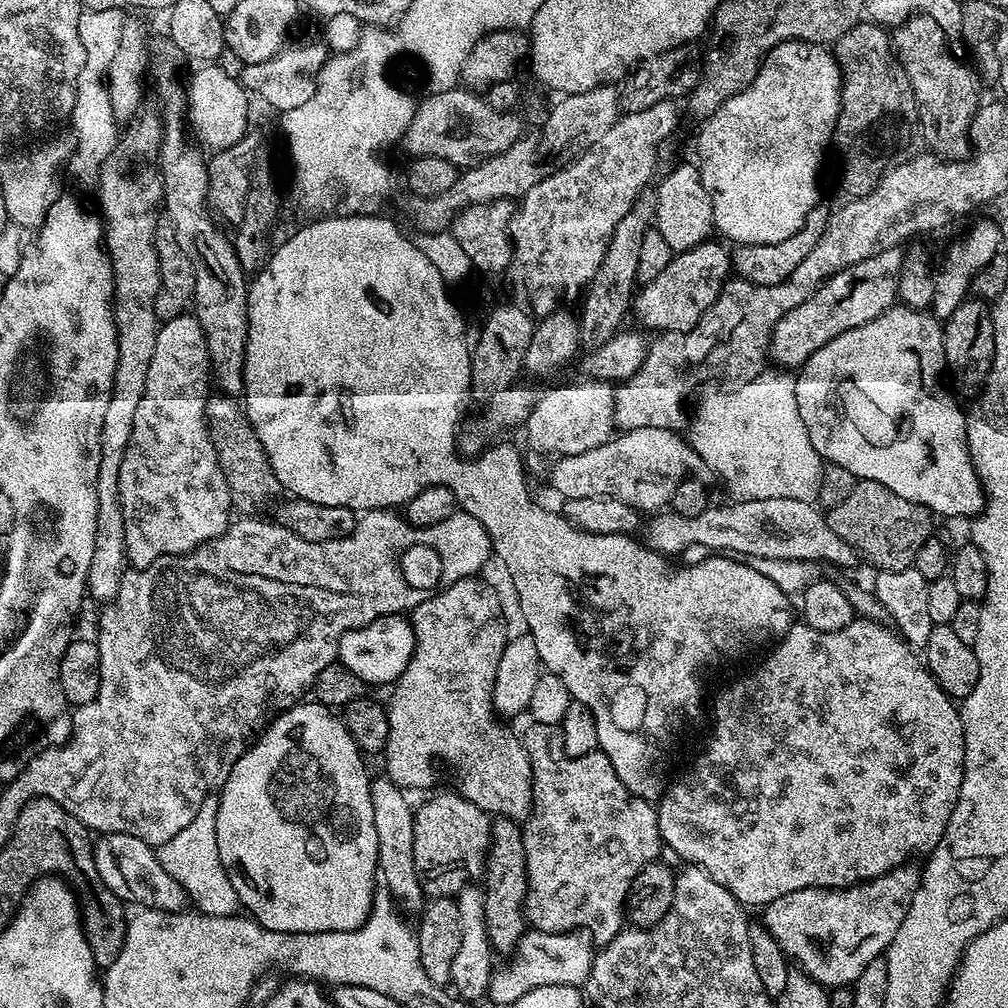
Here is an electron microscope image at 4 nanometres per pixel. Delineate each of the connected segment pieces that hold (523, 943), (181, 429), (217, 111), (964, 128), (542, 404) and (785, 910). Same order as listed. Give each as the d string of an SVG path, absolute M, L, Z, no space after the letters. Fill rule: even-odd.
M525 931L519 940L513 958L505 968L491 973L488 998L496 1004L510 1006L524 993L538 986L574 985L579 987L587 980L592 970L594 945L587 933L552 933ZM516 956L516 957L515 957Z
M181 314L165 320L157 330L157 341L154 342L154 352L150 357L149 368L145 370L145 388L141 391L141 400L134 412L132 433L122 458L120 476L120 494L122 516L125 518L126 530L126 560L133 569L139 570L150 566L150 562L159 556L180 556L184 552L193 552L198 546L218 538L228 529L232 516L232 500L234 493L230 486L226 486L226 478L220 469L218 454L214 450L214 442L208 436L208 397L210 395L210 365L208 363L208 347L206 338L202 334L202 326L195 315Z
M204 62L196 66L190 82L186 84L186 116L203 147L220 151L235 146L247 134L250 123L249 95L237 78L230 77L215 62Z
M913 14L910 19L895 25L890 35L895 54L914 90L923 143L929 144L932 147L929 149L941 158L967 157L970 152L968 131L972 129L972 120L982 103L982 97L976 93L977 81L973 73L958 57L948 53L950 41L934 18Z
M581 380L552 388L537 399L526 421L528 440L536 452L556 452L557 457L594 450L614 435L616 388L606 380Z
M912 862L899 864L885 876L849 888L803 888L790 894L782 894L774 898L774 902L763 905L762 926L776 939L789 961L811 980L818 982L826 990L840 988L843 984L852 986L862 970L873 960L883 957L894 942L920 885L922 872L914 865Z

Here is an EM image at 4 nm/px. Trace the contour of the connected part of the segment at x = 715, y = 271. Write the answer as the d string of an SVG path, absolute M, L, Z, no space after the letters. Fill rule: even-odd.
M709 238L703 244L685 252L677 252L672 261L649 284L643 285L634 296L634 318L640 324L653 328L653 333L685 332L700 321L702 314L724 291L730 279L732 253L723 243L715 244ZM729 272L729 273L728 273Z

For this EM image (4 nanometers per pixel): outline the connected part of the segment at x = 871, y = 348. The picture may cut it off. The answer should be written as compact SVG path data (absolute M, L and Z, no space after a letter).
M900 307L888 308L878 318L866 322L866 326L858 326L854 330L838 334L838 338L826 342L826 346L822 346L822 350L815 352L802 365L796 376L798 414L801 415L802 423L806 426L806 433L810 436L814 450L818 452L824 462L846 466L846 470L850 470L850 474L854 474L857 480L877 480L879 484L886 486L886 490L894 490L894 494L899 494L901 498L926 506L937 517L968 516L967 518L975 518L984 511L986 503L984 487L980 484L980 479L968 453L968 439L966 438L968 421L965 409L963 407L960 409L956 405L955 398L957 399L957 397L953 395L946 383L944 329L941 321L937 320L931 311L919 312L916 308Z

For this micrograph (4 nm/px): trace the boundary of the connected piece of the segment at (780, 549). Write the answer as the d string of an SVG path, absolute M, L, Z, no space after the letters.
M762 498L739 500L721 508L710 506L694 518L679 516L671 510L653 515L643 539L648 547L661 554L683 554L690 546L702 546L716 554L735 554L740 558L757 556L763 562L780 560L825 560L840 568L858 564L856 551L828 524L825 513L815 503L794 501L792 498Z

